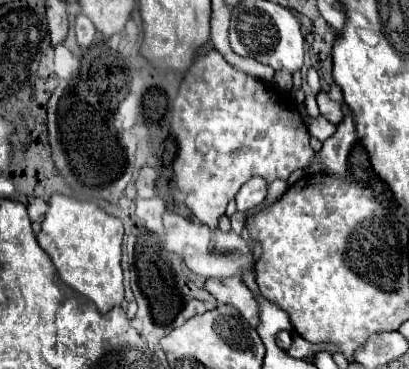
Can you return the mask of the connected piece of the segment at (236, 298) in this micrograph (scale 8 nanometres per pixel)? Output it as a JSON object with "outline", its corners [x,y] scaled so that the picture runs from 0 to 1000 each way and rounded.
{"outline":[[[584,745],[570,751],[511,751],[501,762],[501,783],[540,821],[570,827],[589,843],[589,854],[609,870],[614,886],[633,881],[633,821],[623,810],[623,799],[599,778],[599,767],[589,762]]]}

